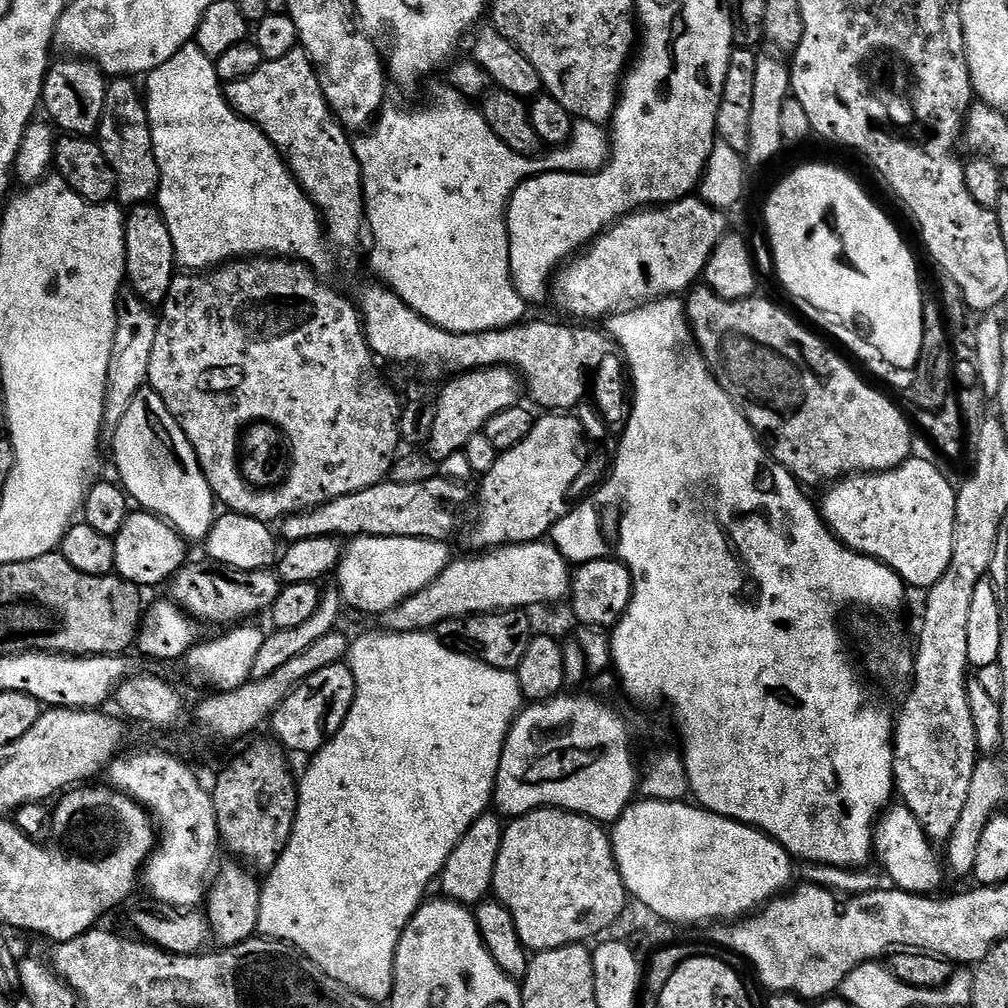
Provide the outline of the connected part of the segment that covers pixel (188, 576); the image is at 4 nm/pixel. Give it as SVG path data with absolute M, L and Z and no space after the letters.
M221 562L215 564L185 563L184 567L172 577L171 599L197 621L209 620L220 626L236 626L251 621L259 612L267 613L274 606L282 587L281 578L276 570L236 569Z

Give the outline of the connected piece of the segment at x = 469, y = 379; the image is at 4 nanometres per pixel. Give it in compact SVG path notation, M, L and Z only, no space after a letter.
M473 368L470 372L462 372L451 377L452 380L440 392L440 397L435 397L436 413L434 414L434 426L430 430L430 438L426 445L427 455L433 456L437 462L445 462L452 455L463 453L466 442L479 432L484 431L486 422L499 414L501 410L510 410L510 406L521 403L522 381L511 368Z

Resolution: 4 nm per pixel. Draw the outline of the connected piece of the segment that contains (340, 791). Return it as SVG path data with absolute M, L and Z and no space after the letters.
M429 631L368 634L349 645L346 663L355 678L352 708L336 735L309 759L312 761L309 762L304 777L299 777L298 806L288 845L286 850L282 850L271 872L267 873L260 889L257 933L269 940L280 940L284 944L292 945L309 956L327 976L342 982L342 986L373 1002L387 1001L391 997L394 958L398 942L410 918L425 900L439 899L440 893L444 891L440 873L443 872L454 846L458 846L458 842L476 819L489 811L494 800L496 775L504 743L508 731L512 729L512 723L522 711L520 680L515 671L495 668L469 653L456 651L460 650L450 647Z

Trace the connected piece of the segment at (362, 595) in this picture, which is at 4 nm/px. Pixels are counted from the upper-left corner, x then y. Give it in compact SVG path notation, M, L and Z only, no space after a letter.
M357 536L343 549L338 575L338 591L349 609L383 614L398 607L406 598L418 594L450 563L447 543L438 540L415 540L401 536Z

